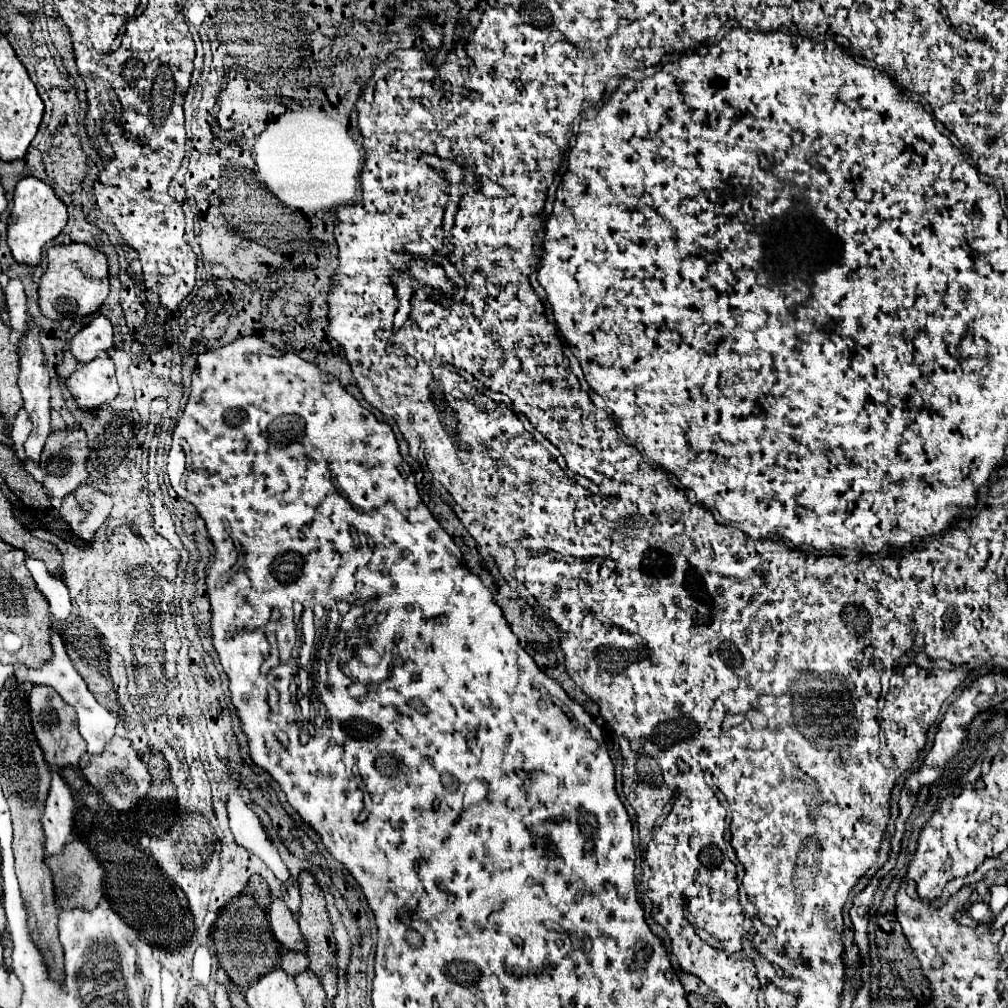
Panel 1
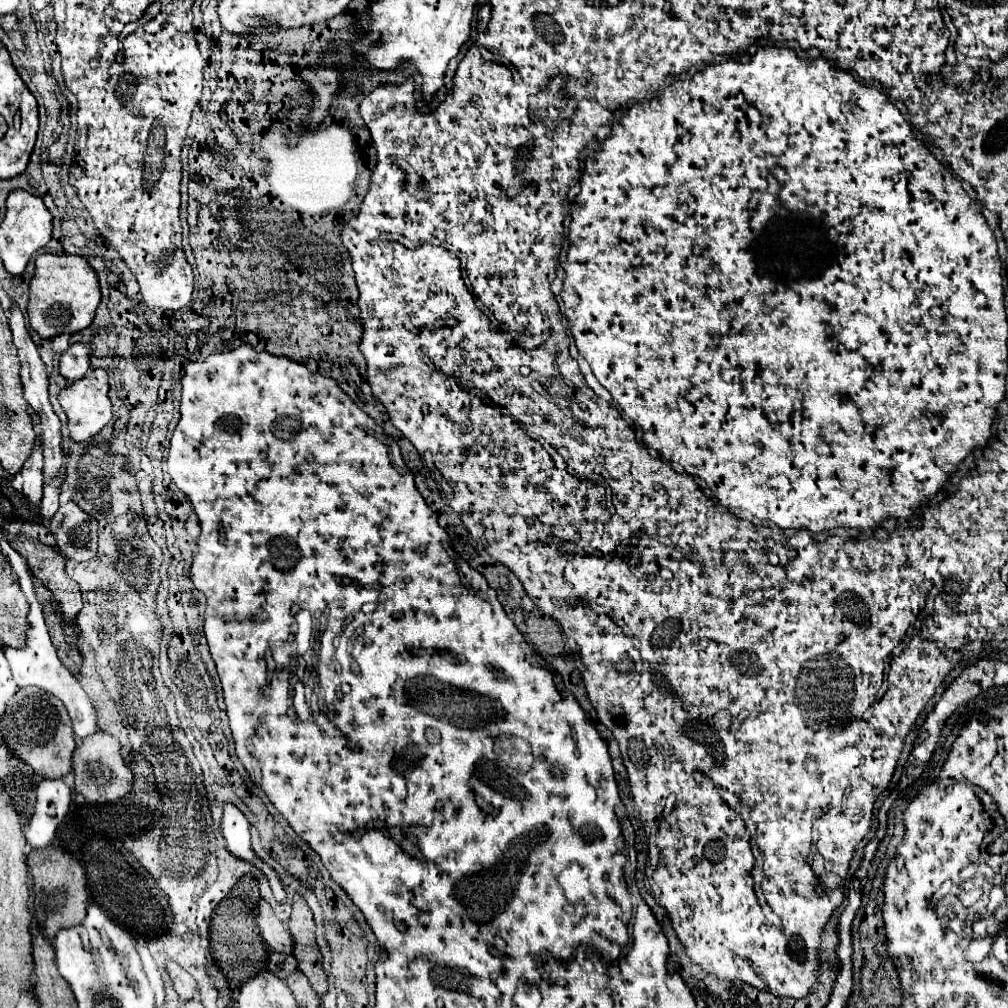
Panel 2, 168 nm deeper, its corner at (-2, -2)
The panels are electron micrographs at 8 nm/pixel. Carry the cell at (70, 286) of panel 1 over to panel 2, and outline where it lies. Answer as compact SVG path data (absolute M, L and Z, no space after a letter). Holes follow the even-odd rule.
M40 255L36 259L36 273L30 281L30 303L28 303L28 315L30 325L34 331L40 333L40 337L50 339L60 333L76 333L86 329L100 305L100 283L96 277L96 271L82 255Z

